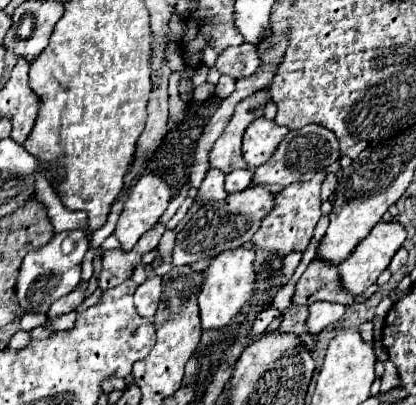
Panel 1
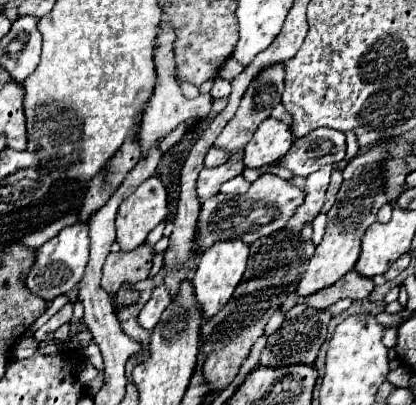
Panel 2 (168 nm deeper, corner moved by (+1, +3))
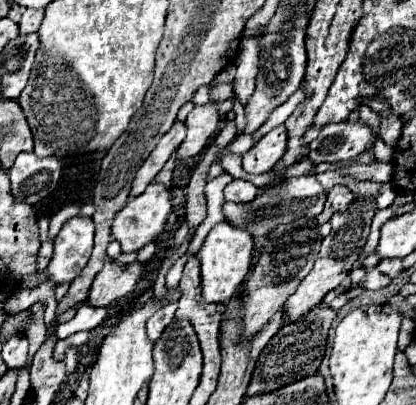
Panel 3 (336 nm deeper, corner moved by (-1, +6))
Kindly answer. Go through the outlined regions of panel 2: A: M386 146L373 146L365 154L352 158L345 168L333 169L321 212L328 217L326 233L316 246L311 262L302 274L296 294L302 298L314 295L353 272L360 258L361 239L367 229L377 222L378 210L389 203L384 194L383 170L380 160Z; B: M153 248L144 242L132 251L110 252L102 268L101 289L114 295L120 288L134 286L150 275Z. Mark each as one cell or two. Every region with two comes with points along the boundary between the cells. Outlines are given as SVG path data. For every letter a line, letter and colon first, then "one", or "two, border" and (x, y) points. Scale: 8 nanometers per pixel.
A: two, border (342, 168), (342, 181), (336, 193), (336, 200), (326, 213)
B: one

